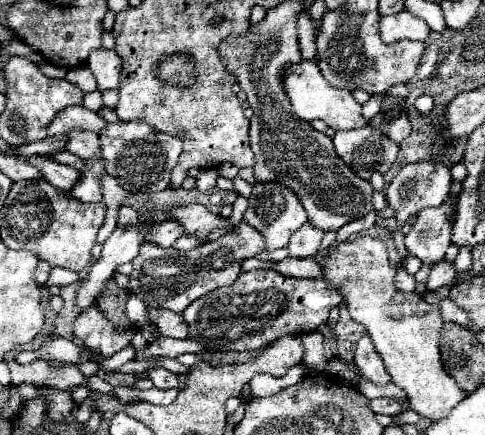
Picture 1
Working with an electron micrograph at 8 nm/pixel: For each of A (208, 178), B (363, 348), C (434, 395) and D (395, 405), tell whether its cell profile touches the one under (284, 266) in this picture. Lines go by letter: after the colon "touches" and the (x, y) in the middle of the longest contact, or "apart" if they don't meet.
A: apart
B: apart
C: touches (321, 271)
D: apart

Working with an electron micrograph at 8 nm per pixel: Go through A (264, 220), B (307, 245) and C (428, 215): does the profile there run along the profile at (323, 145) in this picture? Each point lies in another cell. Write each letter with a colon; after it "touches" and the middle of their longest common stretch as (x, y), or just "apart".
A: touches (289, 189)
B: touches (316, 225)
C: apart

